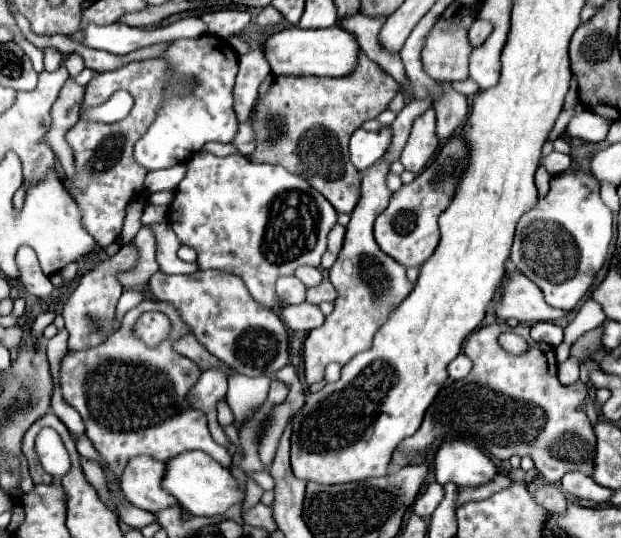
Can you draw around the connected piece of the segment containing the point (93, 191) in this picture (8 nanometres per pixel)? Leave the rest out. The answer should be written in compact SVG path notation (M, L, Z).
M163 59L135 61L123 65L121 69L95 75L85 87L85 99L81 109L103 105L119 89L129 91L135 99L135 105L131 113L117 123L95 123L79 119L65 135L75 157L75 175L67 177L65 187L81 211L83 227L89 235L95 237L101 249L119 239L125 219L125 207L143 191L147 169L135 161L133 145L141 139L141 135L155 119L165 81L167 63Z

